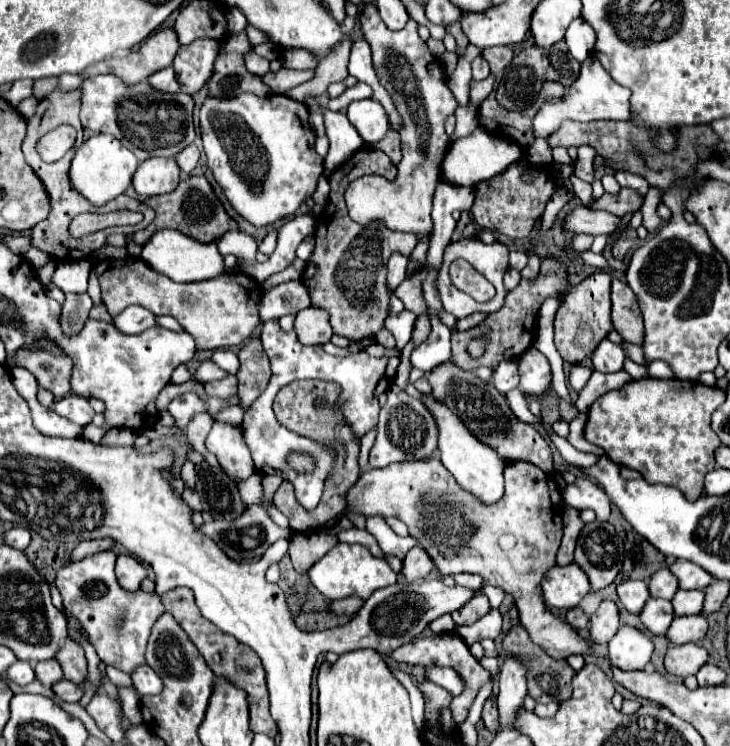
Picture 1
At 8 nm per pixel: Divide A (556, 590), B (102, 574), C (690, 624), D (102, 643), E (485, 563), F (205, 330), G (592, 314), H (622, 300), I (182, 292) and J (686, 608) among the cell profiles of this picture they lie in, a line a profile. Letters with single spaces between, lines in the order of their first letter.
A
B D
C
E
F I
G
H
J

